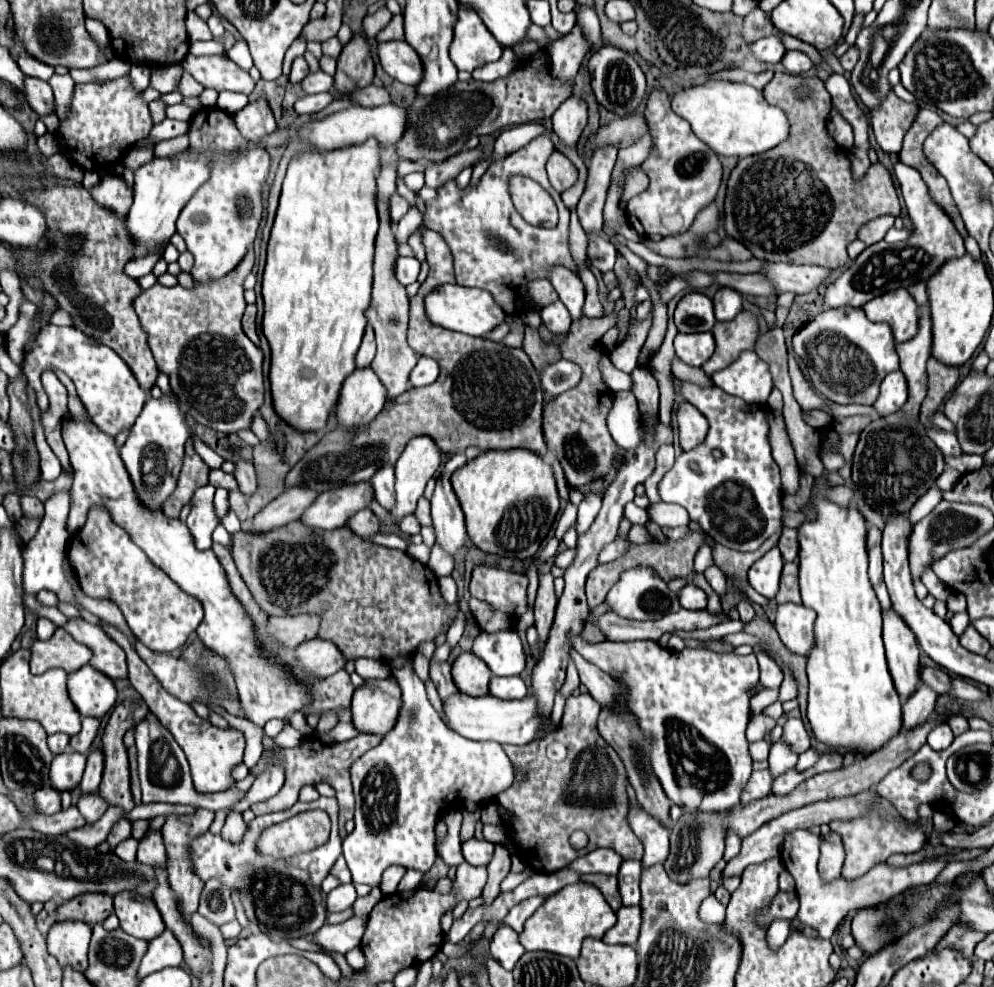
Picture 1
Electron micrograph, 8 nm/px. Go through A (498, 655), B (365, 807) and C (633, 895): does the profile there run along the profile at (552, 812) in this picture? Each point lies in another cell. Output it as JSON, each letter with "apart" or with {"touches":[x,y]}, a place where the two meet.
{"A":"apart","B":{"touches":[513,769]},"C":{"touches":[632,859]}}

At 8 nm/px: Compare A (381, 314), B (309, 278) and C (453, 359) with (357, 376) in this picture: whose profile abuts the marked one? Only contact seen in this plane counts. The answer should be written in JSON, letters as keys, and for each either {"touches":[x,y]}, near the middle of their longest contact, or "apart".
{"A":{"touches":[380,382]},"B":{"touches":[341,387]},"C":{"touches":[368,423]}}

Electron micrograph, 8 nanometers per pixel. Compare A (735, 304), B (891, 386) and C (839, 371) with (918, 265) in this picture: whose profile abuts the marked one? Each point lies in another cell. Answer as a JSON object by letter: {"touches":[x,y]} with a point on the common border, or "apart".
{"A":"apart","B":"apart","C":{"touches":[843,306]}}

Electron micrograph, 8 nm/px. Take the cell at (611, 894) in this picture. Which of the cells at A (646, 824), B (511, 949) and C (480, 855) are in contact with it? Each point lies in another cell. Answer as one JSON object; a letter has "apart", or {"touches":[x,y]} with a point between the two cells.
{"A":"apart","B":"apart","C":"apart"}

